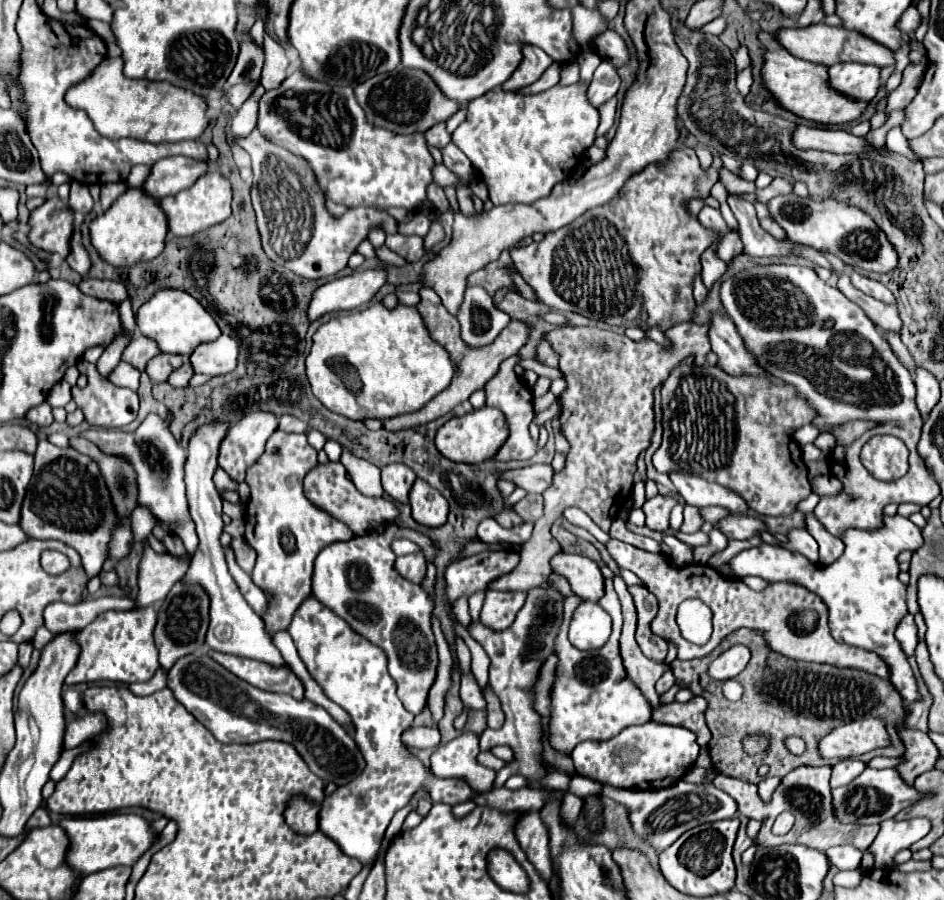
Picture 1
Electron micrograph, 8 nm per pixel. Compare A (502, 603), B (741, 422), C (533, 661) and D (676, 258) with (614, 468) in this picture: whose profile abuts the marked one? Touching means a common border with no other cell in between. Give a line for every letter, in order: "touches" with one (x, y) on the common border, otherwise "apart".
A: touches (506, 590)
B: touches (680, 363)
C: touches (533, 587)
D: touches (677, 323)

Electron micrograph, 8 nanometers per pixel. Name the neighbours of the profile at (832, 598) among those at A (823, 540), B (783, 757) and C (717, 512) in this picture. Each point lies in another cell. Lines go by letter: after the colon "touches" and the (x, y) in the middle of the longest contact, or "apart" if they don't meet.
A: touches (838, 557)
B: touches (897, 691)
C: apart

